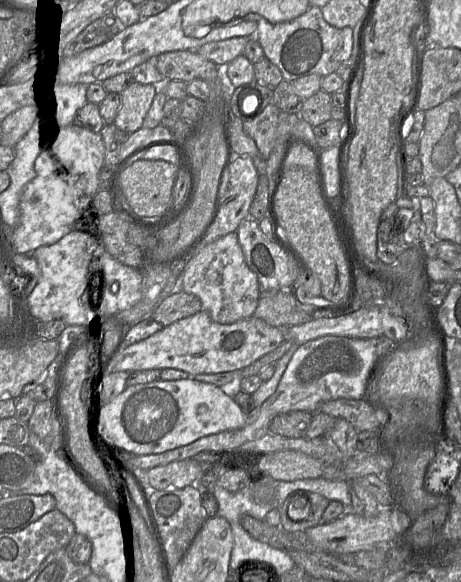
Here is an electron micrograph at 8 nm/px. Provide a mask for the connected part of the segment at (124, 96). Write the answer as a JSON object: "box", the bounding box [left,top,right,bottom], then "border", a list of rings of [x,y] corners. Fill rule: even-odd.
{"box":[113,81,159,133],"border":[[[132,81],[120,93],[121,104],[113,124],[129,133],[140,129],[159,89],[158,85],[140,84]]]}

